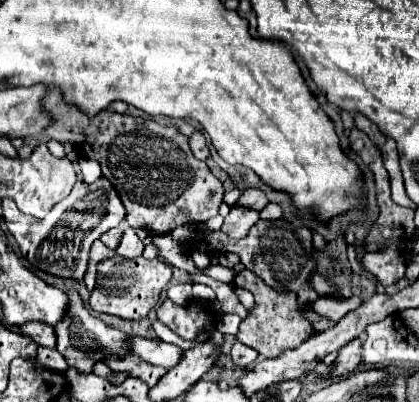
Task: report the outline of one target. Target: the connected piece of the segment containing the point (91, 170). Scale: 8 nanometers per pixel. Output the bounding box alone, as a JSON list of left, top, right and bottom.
[79,159,101,183]

